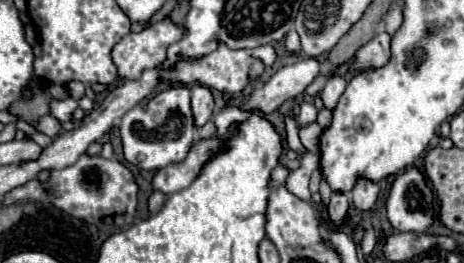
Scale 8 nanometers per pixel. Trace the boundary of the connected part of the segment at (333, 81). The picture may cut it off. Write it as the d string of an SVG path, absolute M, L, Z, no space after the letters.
M333 76L333 78L327 80L327 84L321 92L321 98L323 98L323 104L325 104L327 110L333 110L337 106L341 94L345 92L345 86L347 86L347 82L345 82L343 76Z

